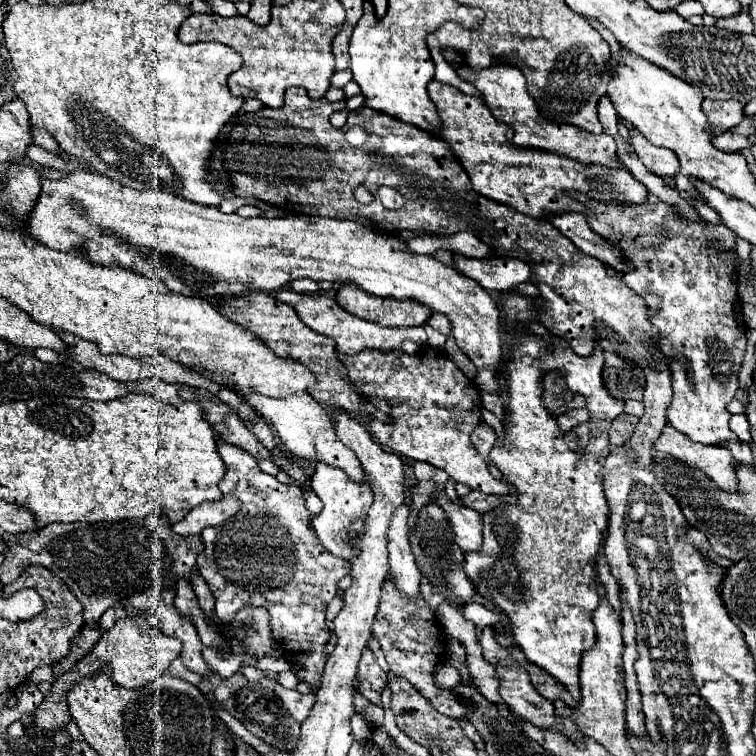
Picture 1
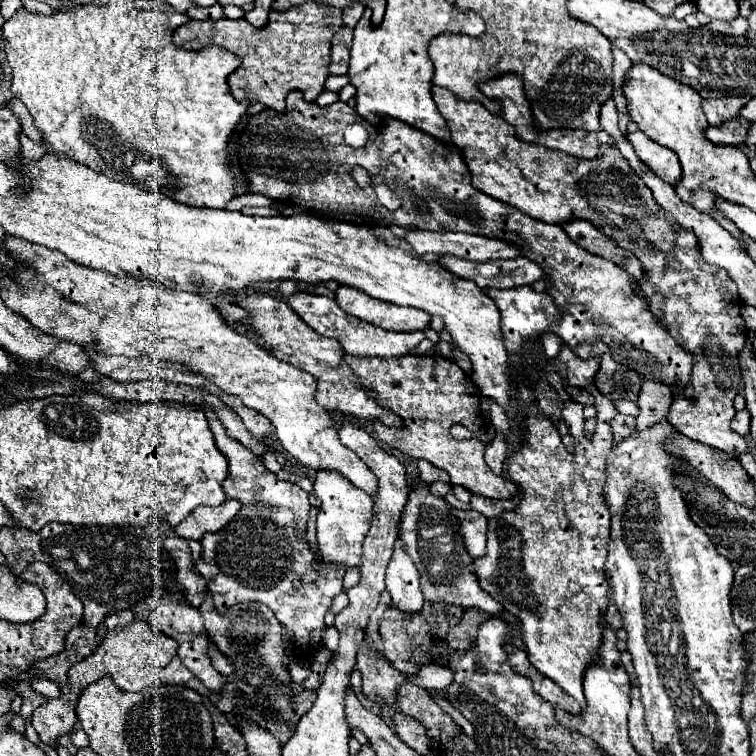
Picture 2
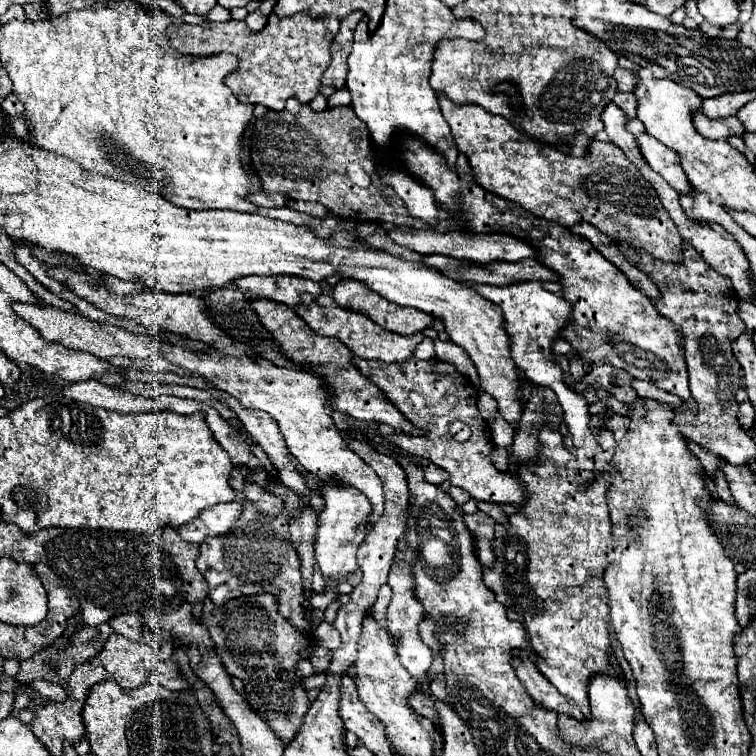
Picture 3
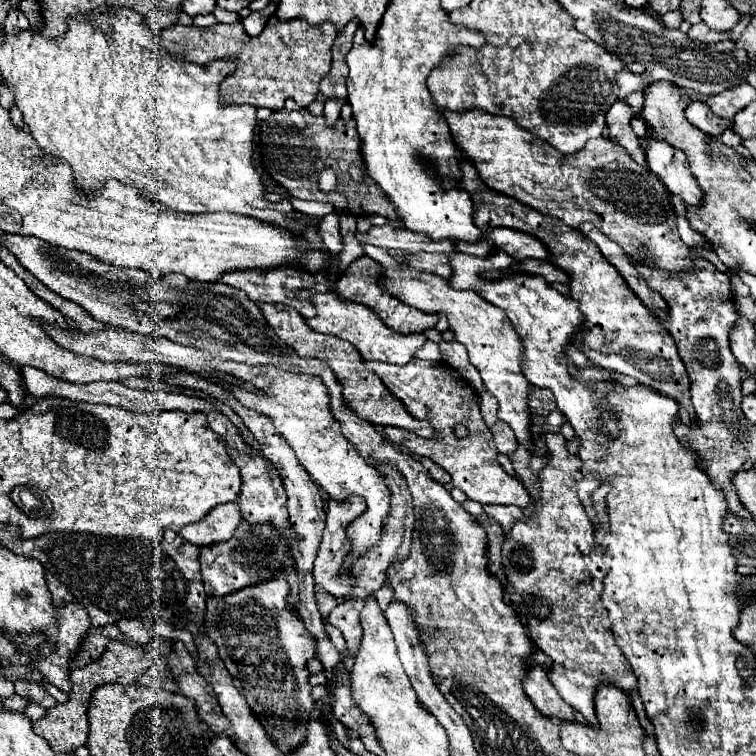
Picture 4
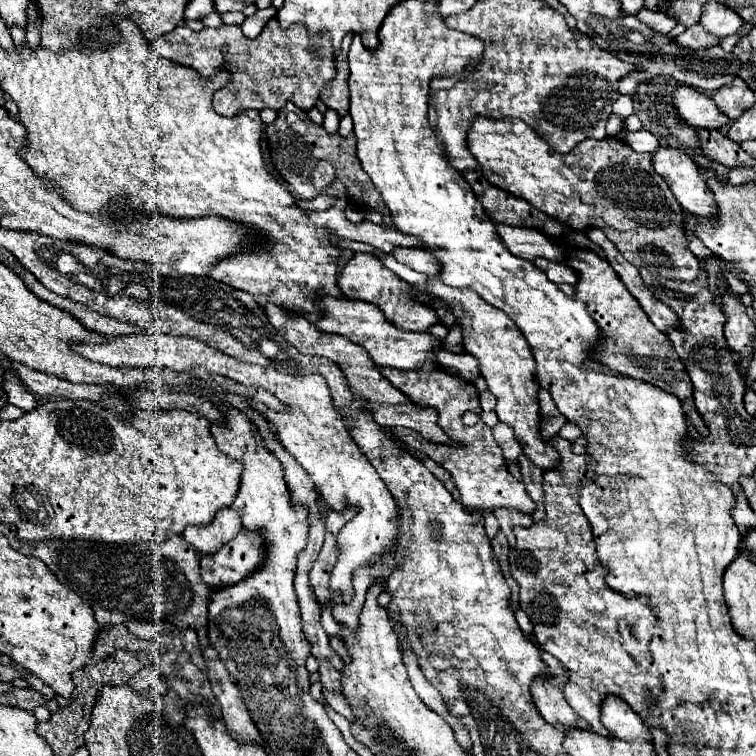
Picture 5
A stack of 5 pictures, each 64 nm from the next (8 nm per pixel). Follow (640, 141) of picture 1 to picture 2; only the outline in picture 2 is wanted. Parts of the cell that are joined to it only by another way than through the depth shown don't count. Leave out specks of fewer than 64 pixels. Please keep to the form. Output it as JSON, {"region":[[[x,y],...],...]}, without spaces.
{"region":[[[640,130],[628,134],[628,140],[634,146],[638,158],[656,176],[660,176],[664,182],[668,182],[672,186],[680,180],[680,164],[678,164],[676,154],[672,154],[672,150],[668,150],[664,146],[652,144],[652,140],[650,138],[644,138],[644,134],[640,134]]]}

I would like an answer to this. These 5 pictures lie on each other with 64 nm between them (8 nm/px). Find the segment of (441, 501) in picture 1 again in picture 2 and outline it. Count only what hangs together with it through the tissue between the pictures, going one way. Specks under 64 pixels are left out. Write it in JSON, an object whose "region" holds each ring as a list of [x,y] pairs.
{"region":[[[452,508],[452,514],[458,518],[460,524],[460,536],[464,540],[464,546],[472,558],[478,558],[486,550],[486,532],[488,532],[488,520],[484,514],[476,510],[456,510]]]}

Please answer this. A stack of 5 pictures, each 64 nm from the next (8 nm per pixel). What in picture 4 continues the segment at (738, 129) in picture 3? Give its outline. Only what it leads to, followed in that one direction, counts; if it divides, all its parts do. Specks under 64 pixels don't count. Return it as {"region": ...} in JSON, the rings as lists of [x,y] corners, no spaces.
{"region":[[[698,100],[688,104],[686,118],[690,124],[694,124],[698,130],[702,130],[708,136],[722,136],[724,130],[730,130],[734,126],[734,120],[714,116],[708,110],[708,106],[704,106],[704,102],[698,102]]]}

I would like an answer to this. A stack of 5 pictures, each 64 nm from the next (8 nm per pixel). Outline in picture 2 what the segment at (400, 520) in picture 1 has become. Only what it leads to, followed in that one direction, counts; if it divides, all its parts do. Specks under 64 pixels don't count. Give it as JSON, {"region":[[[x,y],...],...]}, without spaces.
{"region":[[[400,536],[396,538],[392,548],[392,560],[386,572],[386,590],[390,592],[392,602],[398,610],[406,614],[414,614],[422,610],[424,596],[420,588],[420,574],[416,570],[416,564],[408,556]]]}

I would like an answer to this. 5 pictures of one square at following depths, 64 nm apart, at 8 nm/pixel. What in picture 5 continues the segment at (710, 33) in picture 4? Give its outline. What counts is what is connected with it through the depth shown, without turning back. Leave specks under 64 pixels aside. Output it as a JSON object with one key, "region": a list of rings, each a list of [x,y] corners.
{"region":[[[700,24],[690,26],[684,34],[680,34],[676,38],[682,46],[690,46],[690,48],[708,48],[708,46],[718,46],[720,38],[712,36],[708,32],[704,32],[704,28]]]}

